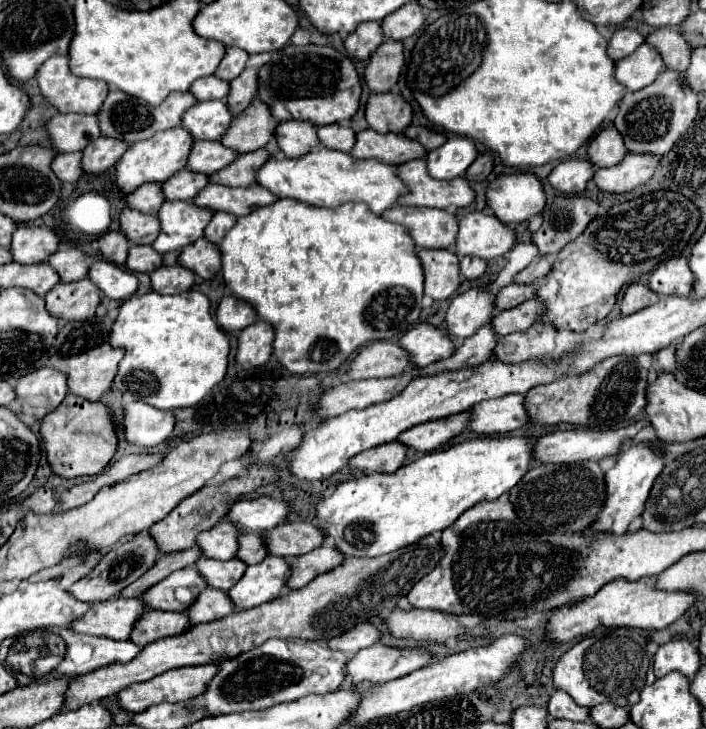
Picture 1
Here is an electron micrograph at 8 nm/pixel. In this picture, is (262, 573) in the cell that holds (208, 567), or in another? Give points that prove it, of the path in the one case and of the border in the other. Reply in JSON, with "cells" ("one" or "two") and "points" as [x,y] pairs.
{"cells":"two","points":[[227,592],[234,587],[235,582],[238,582],[239,578],[242,578],[242,575],[249,566]]}

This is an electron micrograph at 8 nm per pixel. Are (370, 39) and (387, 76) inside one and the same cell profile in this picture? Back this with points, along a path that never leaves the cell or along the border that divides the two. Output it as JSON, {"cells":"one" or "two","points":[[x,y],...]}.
{"cells":"two","points":[[367,62],[367,60],[369,60],[370,58],[370,55],[385,41],[385,39]]}

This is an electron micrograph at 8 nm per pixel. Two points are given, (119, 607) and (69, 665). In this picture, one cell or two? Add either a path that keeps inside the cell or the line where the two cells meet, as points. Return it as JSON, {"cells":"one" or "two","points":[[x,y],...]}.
{"cells":"two","points":[[71,628],[74,631],[77,631],[78,633],[83,633],[84,635],[91,635],[115,640],[126,640],[130,638]]}

